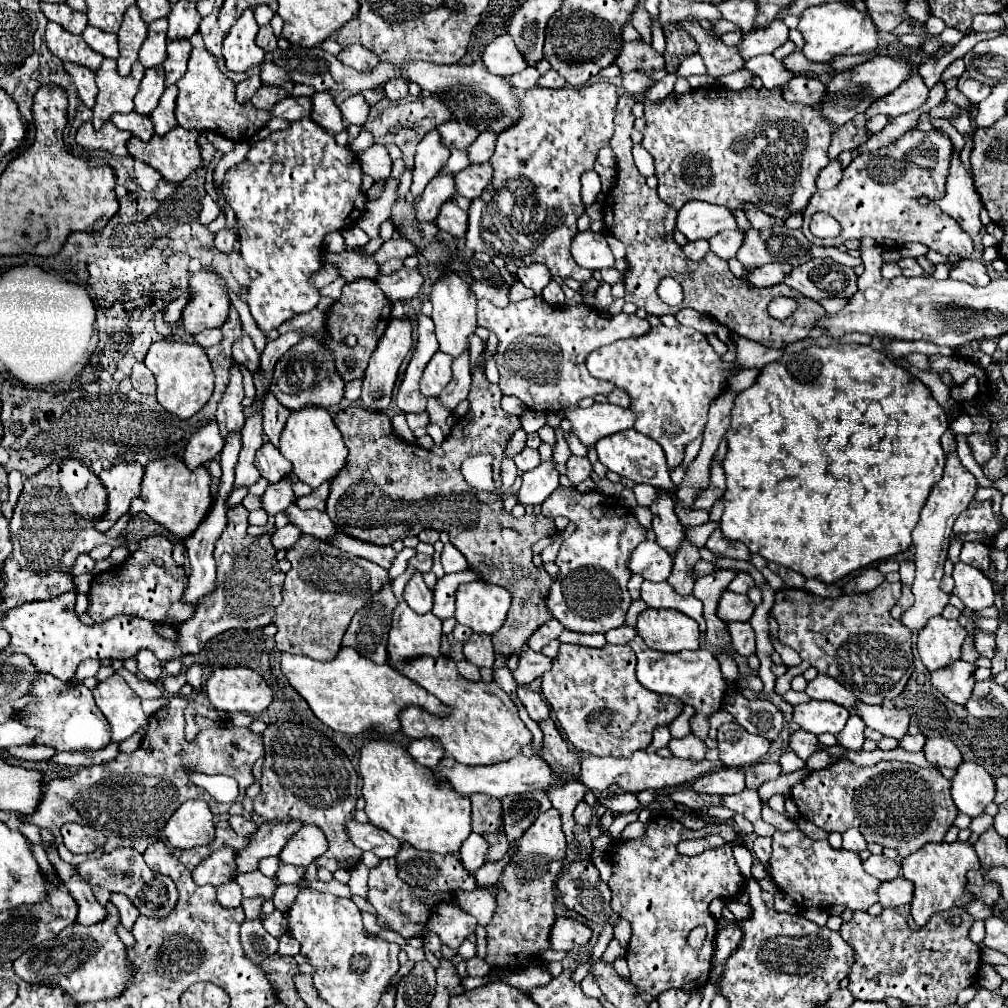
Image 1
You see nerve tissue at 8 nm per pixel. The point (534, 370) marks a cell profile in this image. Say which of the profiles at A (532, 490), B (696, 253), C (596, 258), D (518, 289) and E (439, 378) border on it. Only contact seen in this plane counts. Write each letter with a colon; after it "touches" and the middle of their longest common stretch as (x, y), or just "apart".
A: apart
B: apart
C: apart
D: touches (523, 299)
E: apart

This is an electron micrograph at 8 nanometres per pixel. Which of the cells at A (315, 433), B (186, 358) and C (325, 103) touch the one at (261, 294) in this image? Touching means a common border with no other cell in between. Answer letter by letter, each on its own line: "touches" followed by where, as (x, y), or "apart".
A: apart
B: apart
C: touches (321, 125)

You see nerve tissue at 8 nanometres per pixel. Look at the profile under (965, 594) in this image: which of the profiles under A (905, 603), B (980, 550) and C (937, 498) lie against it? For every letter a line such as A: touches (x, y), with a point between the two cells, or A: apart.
A: apart
B: touches (966, 562)
C: touches (949, 544)

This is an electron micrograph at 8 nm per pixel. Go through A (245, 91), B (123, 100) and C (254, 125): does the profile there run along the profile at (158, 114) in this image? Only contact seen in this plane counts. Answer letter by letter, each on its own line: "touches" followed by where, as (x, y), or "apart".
A: apart
B: apart
C: touches (174, 104)

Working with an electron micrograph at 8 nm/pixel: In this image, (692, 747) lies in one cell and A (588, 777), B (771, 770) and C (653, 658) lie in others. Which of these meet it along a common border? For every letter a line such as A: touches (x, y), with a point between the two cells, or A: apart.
A: touches (688, 759)
B: apart
C: touches (697, 737)

